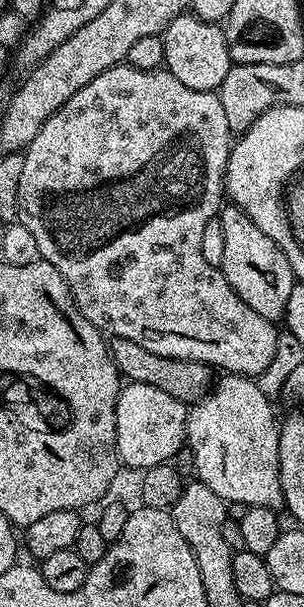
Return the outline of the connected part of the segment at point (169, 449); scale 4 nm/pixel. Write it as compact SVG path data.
M129 382L122 385L121 394L117 397L117 456L122 463L134 466L137 472L144 472L155 465L163 465L173 460L186 445L185 420L186 403L175 400L175 396L167 396L167 392L159 392L159 388L151 388L151 384Z

